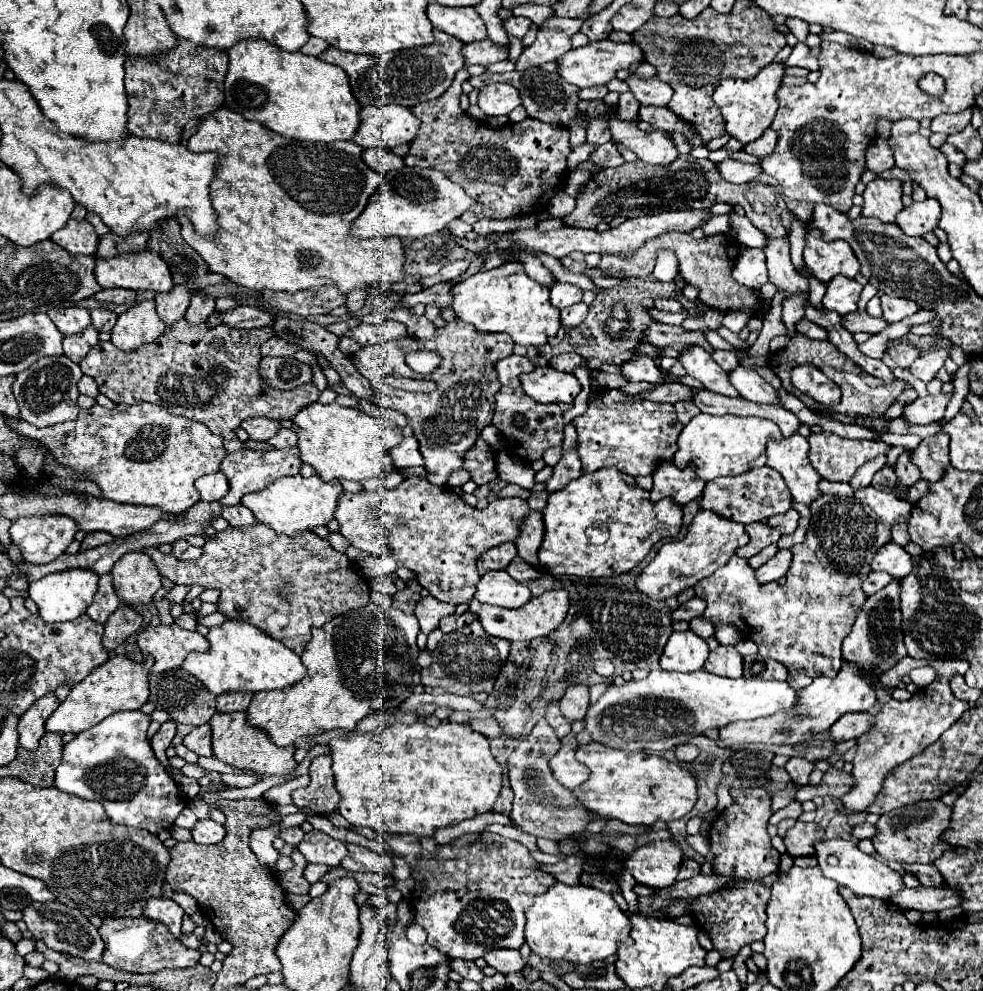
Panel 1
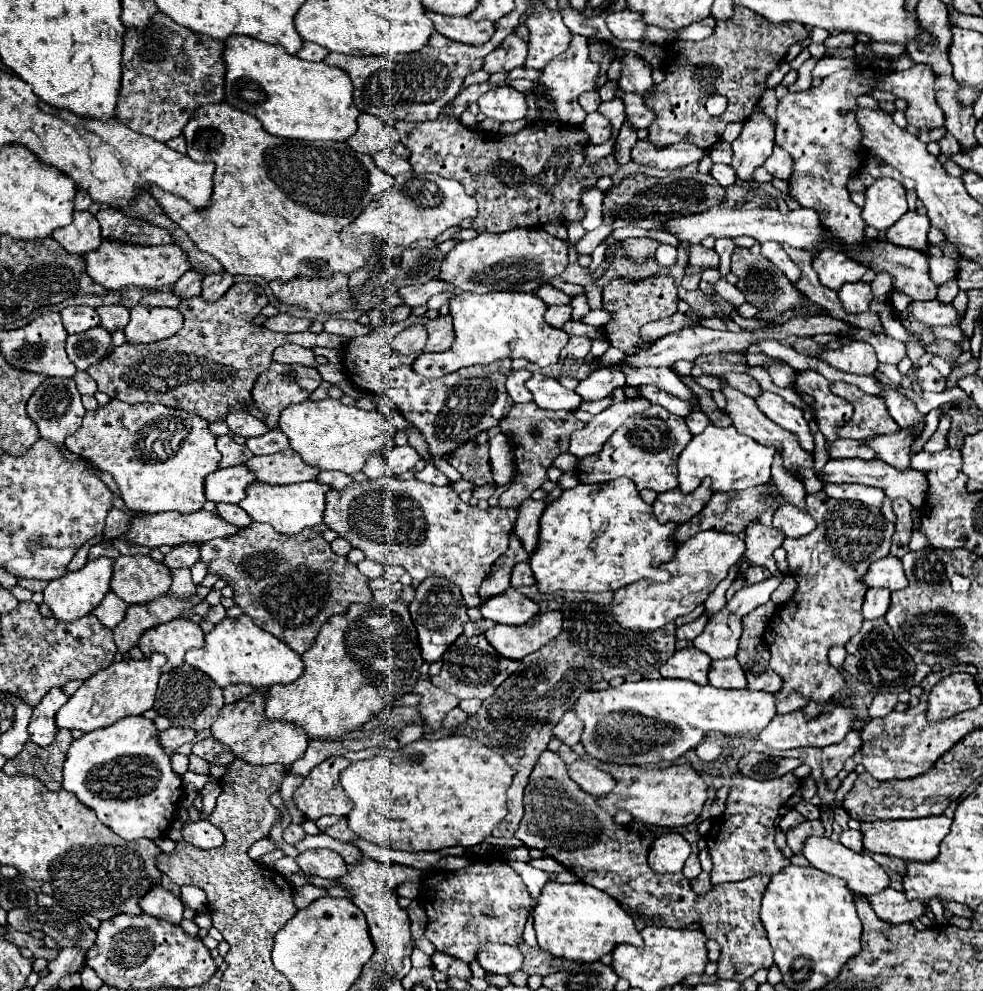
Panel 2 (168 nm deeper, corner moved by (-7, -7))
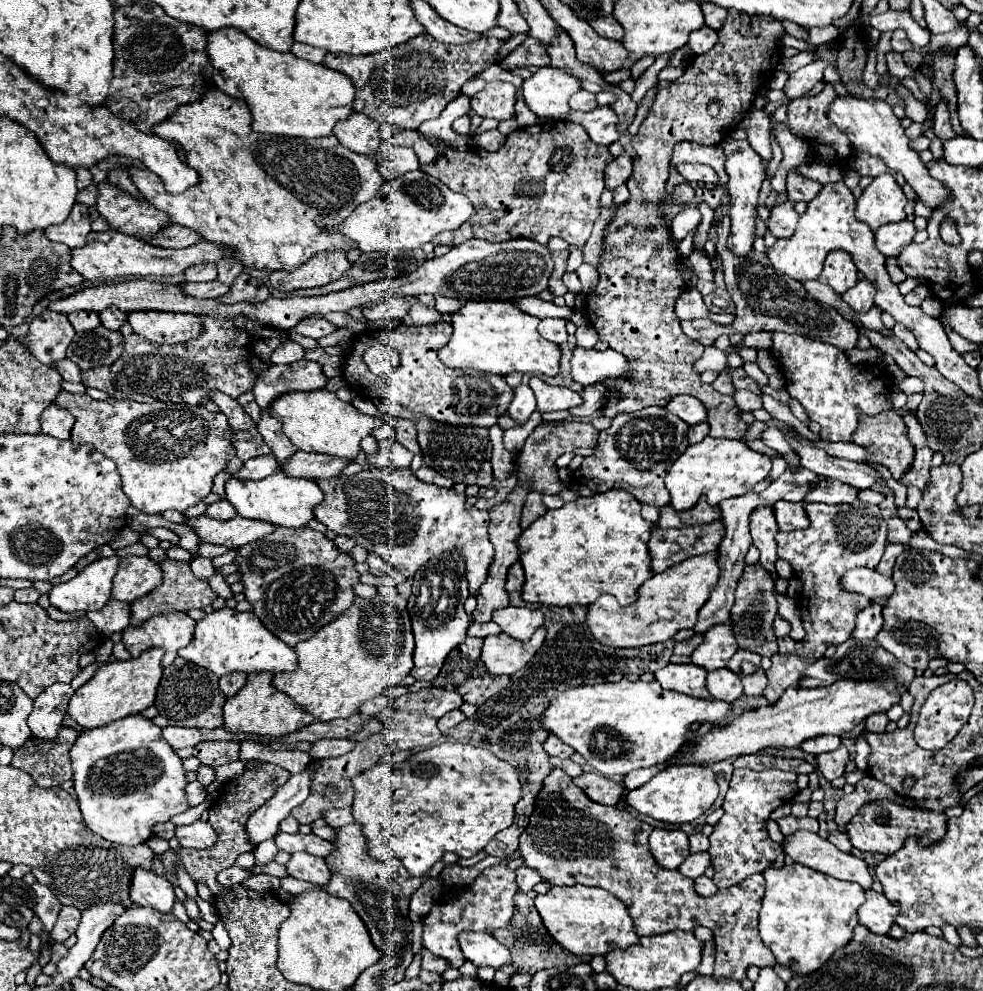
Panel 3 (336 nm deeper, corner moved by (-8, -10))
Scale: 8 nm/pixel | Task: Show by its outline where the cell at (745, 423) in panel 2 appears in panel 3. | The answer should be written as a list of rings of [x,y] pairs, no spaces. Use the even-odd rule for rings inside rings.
[[[755,421],[753,425],[749,425],[749,429],[745,431],[743,441],[753,441],[753,439],[763,439],[763,431],[767,429],[767,423],[763,421]]]

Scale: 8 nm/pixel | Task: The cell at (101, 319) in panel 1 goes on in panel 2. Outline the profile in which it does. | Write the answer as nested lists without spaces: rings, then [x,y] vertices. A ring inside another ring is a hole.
[[[114,304],[114,306],[100,306],[96,308],[96,312],[100,314],[100,324],[102,328],[106,328],[108,332],[114,332],[114,330],[122,330],[126,324],[128,324],[128,308],[126,306],[120,306],[120,304]]]

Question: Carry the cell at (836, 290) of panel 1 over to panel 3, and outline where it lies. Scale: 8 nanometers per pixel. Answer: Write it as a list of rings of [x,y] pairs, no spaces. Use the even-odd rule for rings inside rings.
[[[861,279],[857,281],[855,287],[847,289],[841,299],[855,311],[855,313],[865,313],[873,307],[873,297],[875,297],[875,287],[867,281],[867,279]]]

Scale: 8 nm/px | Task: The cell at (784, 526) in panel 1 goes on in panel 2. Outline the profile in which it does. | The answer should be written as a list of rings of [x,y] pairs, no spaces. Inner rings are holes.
[[[782,504],[774,512],[772,526],[778,528],[778,530],[782,530],[786,536],[798,538],[798,536],[804,536],[804,534],[812,532],[816,524],[810,518],[810,514],[804,512],[804,510],[800,510],[798,506],[794,506],[794,504]]]

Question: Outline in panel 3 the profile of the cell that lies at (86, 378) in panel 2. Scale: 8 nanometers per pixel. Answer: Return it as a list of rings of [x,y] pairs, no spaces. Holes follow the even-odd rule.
[[[63,359],[57,363],[57,371],[61,373],[61,377],[65,381],[71,381],[71,383],[81,383],[81,369],[71,361],[71,359]]]

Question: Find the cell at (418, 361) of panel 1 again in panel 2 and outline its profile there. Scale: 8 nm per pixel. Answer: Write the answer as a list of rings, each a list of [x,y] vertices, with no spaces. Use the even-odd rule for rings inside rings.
[[[458,294],[450,300],[450,314],[454,318],[454,344],[446,352],[420,354],[414,370],[422,376],[440,378],[454,370],[474,364],[492,364],[504,358],[526,358],[540,368],[556,364],[560,350],[568,344],[568,334],[546,326],[544,310],[548,306],[536,294]]]

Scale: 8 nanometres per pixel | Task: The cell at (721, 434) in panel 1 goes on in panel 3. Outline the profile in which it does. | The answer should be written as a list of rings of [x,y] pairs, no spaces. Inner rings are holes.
[[[705,437],[697,445],[689,445],[685,453],[671,465],[665,477],[665,485],[671,493],[671,505],[679,511],[693,507],[701,495],[707,495],[709,505],[717,505],[723,499],[739,497],[763,481],[771,471],[771,457],[757,453],[737,439],[713,439]]]

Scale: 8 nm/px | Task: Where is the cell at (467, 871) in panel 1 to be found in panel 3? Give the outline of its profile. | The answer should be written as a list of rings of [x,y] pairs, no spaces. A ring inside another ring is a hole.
[[[505,863],[485,869],[469,887],[461,889],[455,899],[447,897],[443,901],[437,901],[431,913],[423,917],[423,947],[433,955],[447,959],[451,967],[459,969],[465,963],[465,957],[461,953],[461,947],[457,945],[457,935],[463,931],[493,933],[495,929],[503,929],[503,925],[509,925],[513,917],[513,897],[517,891],[515,871]]]

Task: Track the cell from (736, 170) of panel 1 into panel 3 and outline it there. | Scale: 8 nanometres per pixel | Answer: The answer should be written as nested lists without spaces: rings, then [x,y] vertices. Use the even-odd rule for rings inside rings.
[[[685,163],[685,165],[679,165],[677,171],[685,177],[685,181],[691,181],[691,183],[715,183],[717,185],[717,173],[713,173],[713,169],[709,169],[707,165]]]

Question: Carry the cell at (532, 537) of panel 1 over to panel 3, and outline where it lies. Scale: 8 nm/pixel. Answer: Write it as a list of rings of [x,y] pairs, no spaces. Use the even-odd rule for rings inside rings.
[[[531,491],[527,497],[525,497],[525,505],[523,505],[523,513],[521,513],[521,529],[529,527],[539,515],[543,515],[547,509],[541,501],[541,493],[537,491]]]

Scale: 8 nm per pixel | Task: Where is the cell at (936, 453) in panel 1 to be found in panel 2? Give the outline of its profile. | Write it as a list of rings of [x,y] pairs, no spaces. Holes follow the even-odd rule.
[[[852,458],[852,460],[828,460],[824,468],[820,468],[816,472],[818,480],[822,484],[844,484],[844,482],[858,482],[858,484],[864,484],[864,486],[874,486],[874,488],[880,488],[884,490],[884,494],[892,500],[896,498],[904,498],[908,500],[914,508],[922,508],[924,504],[924,498],[926,498],[926,492],[928,492],[928,482],[924,478],[924,474],[920,474],[918,470],[906,470],[906,472],[898,472],[898,470],[892,470],[892,466],[884,466],[884,462],[880,460],[860,460],[860,458]]]

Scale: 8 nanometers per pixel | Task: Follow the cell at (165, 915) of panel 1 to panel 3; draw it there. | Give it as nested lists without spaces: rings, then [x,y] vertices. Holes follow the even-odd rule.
[[[137,869],[133,873],[131,899],[135,905],[153,907],[161,913],[173,913],[175,905],[173,885],[167,881],[167,877],[159,877],[153,871],[145,869]]]

